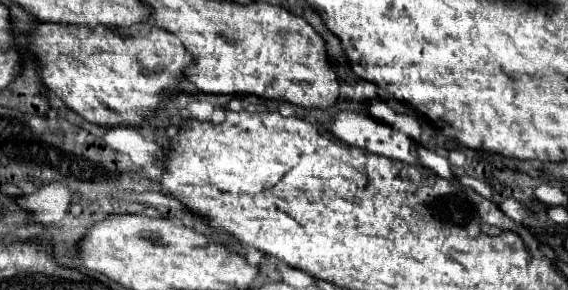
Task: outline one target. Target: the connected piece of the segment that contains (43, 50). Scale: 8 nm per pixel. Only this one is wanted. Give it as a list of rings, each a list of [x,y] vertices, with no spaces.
[[[38,23],[36,31],[30,33],[30,51],[42,63],[42,79],[50,91],[54,91],[72,111],[82,119],[100,127],[142,127],[146,119],[154,117],[164,107],[162,97],[170,97],[172,91],[180,93],[178,81],[184,79],[186,69],[196,63],[196,57],[188,53],[184,43],[162,27],[156,25],[134,25],[130,29],[110,27],[74,27]]]

